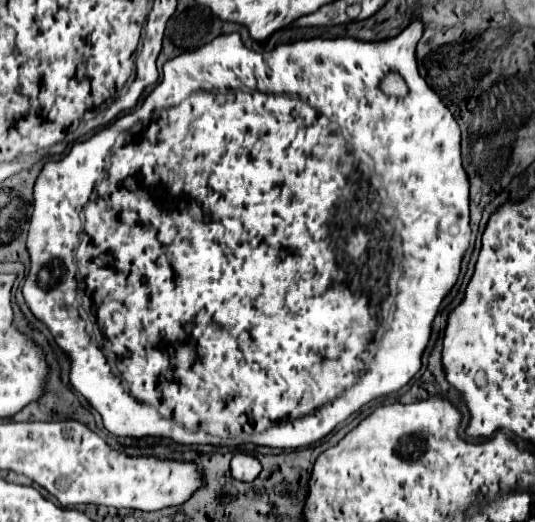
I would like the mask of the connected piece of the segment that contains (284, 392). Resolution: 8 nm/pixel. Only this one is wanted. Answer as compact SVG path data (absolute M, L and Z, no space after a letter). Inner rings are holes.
M413 18L411 24L399 36L389 38L385 42L373 42L371 44L371 42L359 42L359 40L351 40L351 38L335 38L335 40L311 38L311 40L299 40L299 42L293 42L293 44L281 44L281 46L277 46L271 52L253 52L253 50L245 48L243 42L241 42L241 36L237 32L221 34L221 36L213 38L209 44L205 44L205 46L201 46L197 50L183 52L183 54L167 60L163 64L163 80L147 94L143 104L139 104L131 112L119 116L113 124L109 124L107 128L99 130L89 140L77 142L65 158L61 158L57 162L47 162L43 166L43 170L41 170L37 182L35 182L35 194L33 194L33 214L31 214L29 236L27 236L27 248L29 248L29 256L31 256L31 270L29 270L27 278L25 278L25 286L23 286L25 294L23 296L25 296L27 306L35 314L35 318L43 320L49 326L57 346L71 356L73 364L71 364L69 380L71 380L73 388L77 392L81 392L93 404L93 408L101 414L103 424L105 424L105 428L111 434L115 434L119 438L167 436L167 438L173 438L179 444L237 446L237 444L243 444L243 442L253 442L253 444L271 446L271 448L303 448L303 446L311 446L313 442L317 442L323 436L327 436L339 422L343 422L349 414L353 414L361 404L367 404L367 402L371 402L371 400L375 400L379 396L385 396L385 394L391 394L397 388L403 388L409 382L409 378L419 372L421 354L423 354L423 350L425 350L425 346L429 342L429 334L431 334L431 322L433 322L433 318L435 318L445 294L457 282L459 268L461 268L461 258L463 258L463 254L465 254L465 250L469 246L469 236L471 236L471 228L469 228L469 182L467 182L467 174L465 174L465 170L461 166L461 130L457 128L457 122L453 120L453 114L445 108L445 104L441 100L437 100L437 94L431 88L427 88L425 80L417 72L415 46L417 46L417 42L419 42L419 38L423 34L423 28L425 28L425 24L419 18ZM391 70L397 70L403 76L403 80L407 82L409 92L403 100L385 96L379 90L379 84L381 84L383 76L389 74ZM339 128L343 130L343 134L347 132L349 142L353 145L353 154L356 156L357 162L355 162L353 154L347 150L347 142L345 142L345 138L343 138ZM362 165L369 165L367 172L364 171L364 168L361 168ZM393 204L395 204L399 220L403 224L403 228L399 230L399 236L403 240L403 254L399 254L399 250L397 250L397 216L395 216ZM81 306L85 308L85 312L89 314L91 322L95 324L95 340L101 342L101 344L95 344L93 338L87 334L85 320L83 320L83 316L79 312Z

